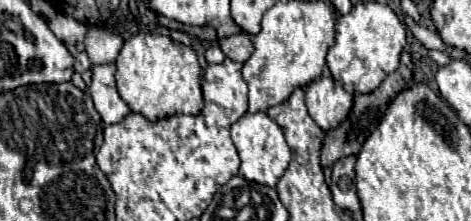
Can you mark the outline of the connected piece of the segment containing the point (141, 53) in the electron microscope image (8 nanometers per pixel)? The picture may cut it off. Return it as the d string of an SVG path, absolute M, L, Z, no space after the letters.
M139 30L125 40L117 56L117 90L133 112L143 114L149 120L157 120L171 114L199 114L203 108L201 96L201 66L193 48L173 40L167 34L155 34Z

